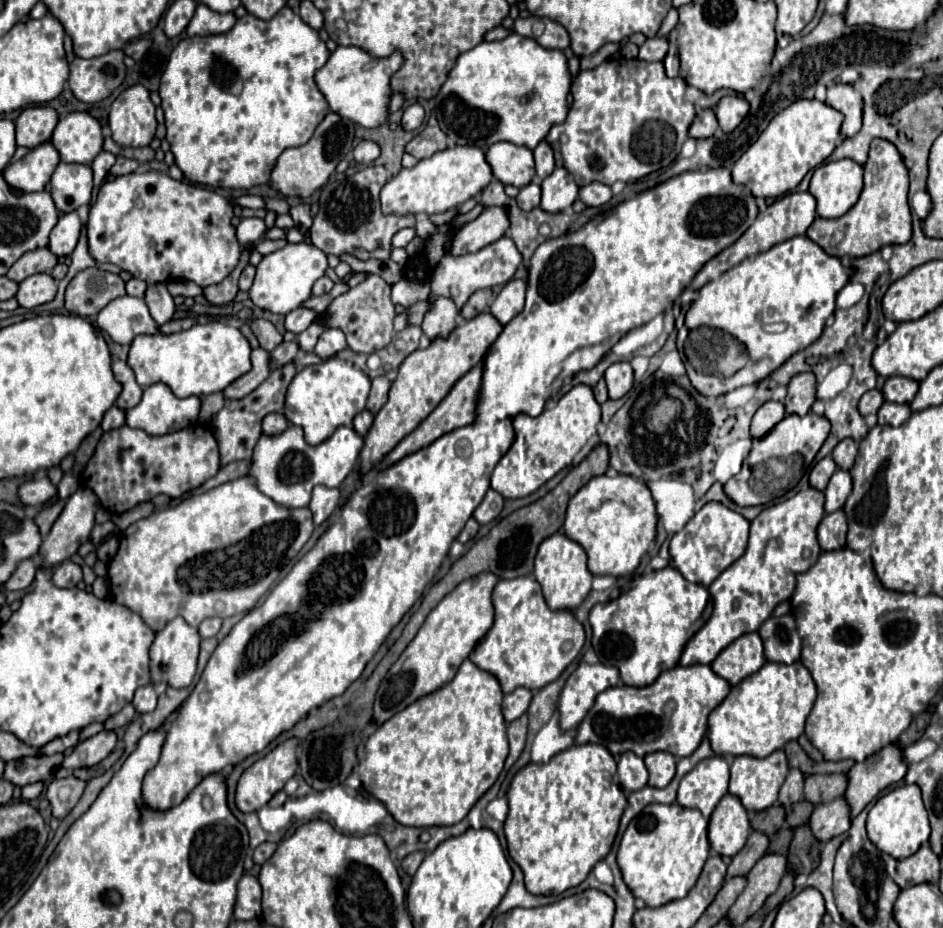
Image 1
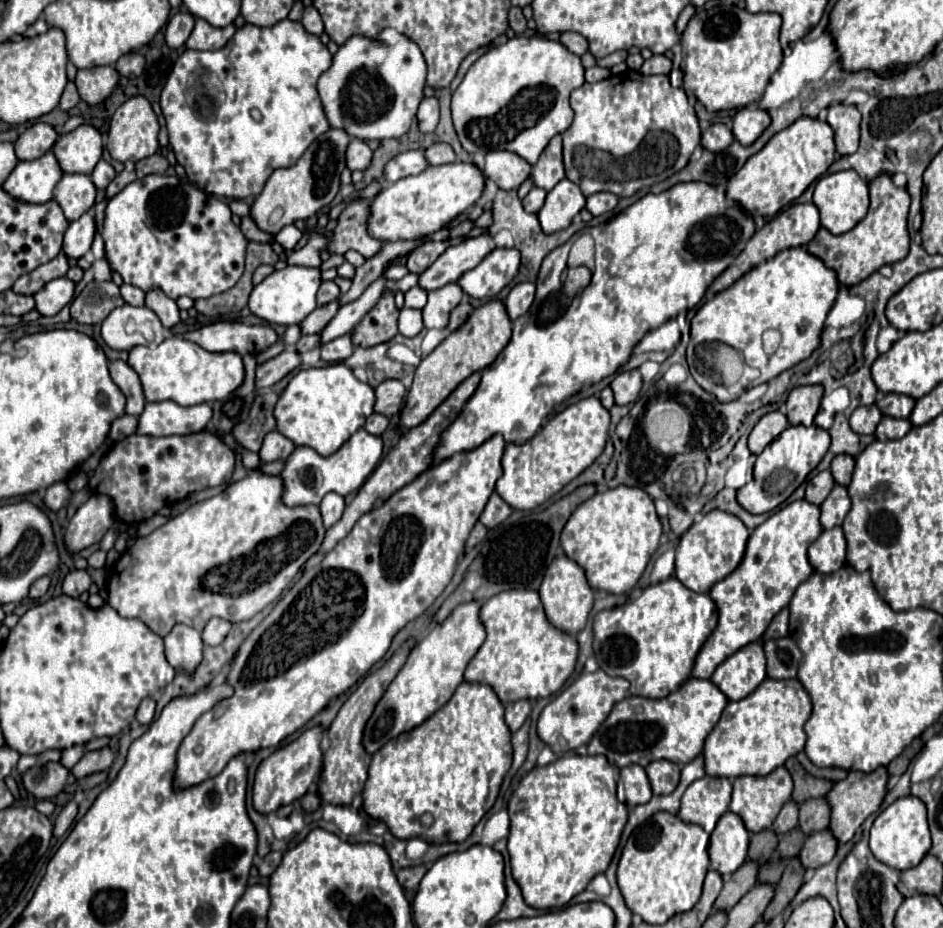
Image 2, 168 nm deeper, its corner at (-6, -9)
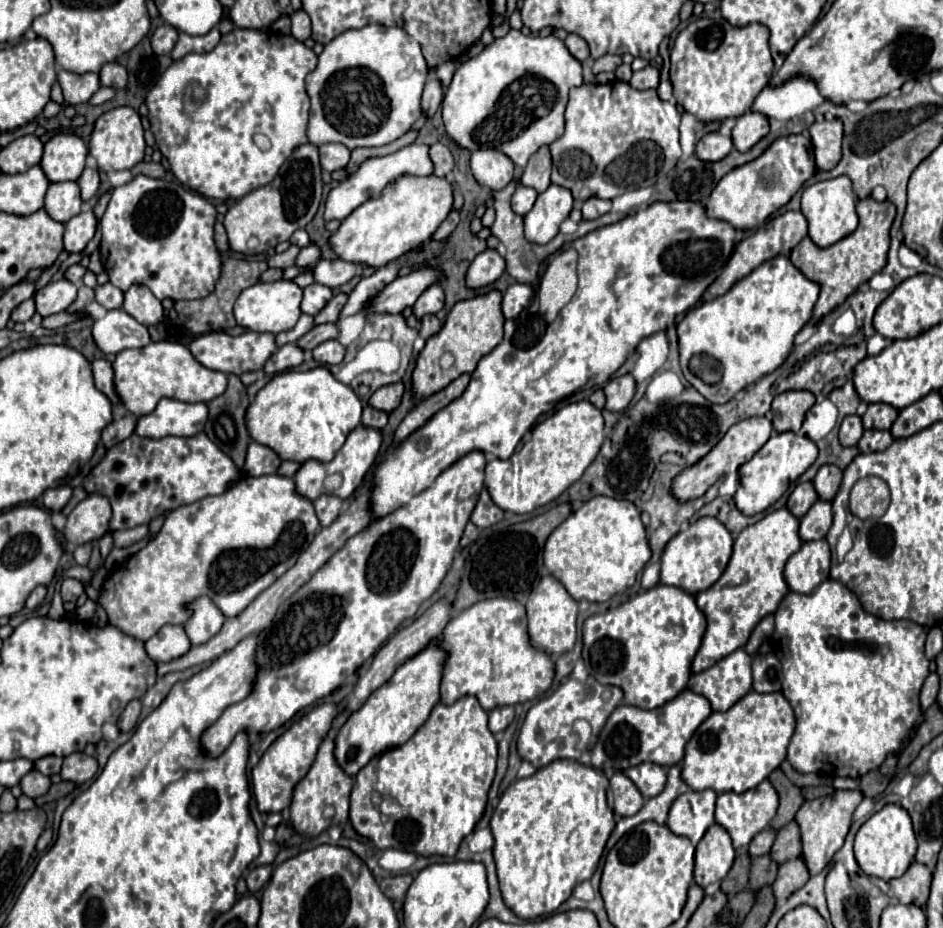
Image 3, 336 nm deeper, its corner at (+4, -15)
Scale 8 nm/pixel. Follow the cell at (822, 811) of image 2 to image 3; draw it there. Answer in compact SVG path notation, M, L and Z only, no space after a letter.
M796 821L788 823L786 827L782 827L778 831L778 837L772 845L772 859L778 863L784 863L788 859L794 859L802 853L802 835L800 835L800 827Z

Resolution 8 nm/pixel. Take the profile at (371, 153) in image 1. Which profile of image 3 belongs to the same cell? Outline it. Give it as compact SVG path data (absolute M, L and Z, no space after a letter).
M326 143L320 145L320 163L326 171L338 171L344 169L350 161L350 149L342 143Z

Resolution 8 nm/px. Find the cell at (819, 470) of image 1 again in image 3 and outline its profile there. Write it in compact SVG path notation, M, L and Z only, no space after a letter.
M806 481L806 483L798 483L796 489L792 491L790 499L788 499L788 509L792 511L792 515L796 515L798 519L802 519L806 515L806 511L818 501L818 495L816 495L816 489L812 485L812 481Z

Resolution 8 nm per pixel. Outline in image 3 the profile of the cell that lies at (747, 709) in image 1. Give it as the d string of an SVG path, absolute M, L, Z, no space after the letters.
M750 691L724 713L712 713L686 745L682 779L694 791L714 789L716 793L744 793L762 783L784 759L796 717L782 693L760 695Z

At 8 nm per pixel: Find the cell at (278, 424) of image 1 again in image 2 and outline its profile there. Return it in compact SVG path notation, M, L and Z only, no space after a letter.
M270 431L270 433L266 433L264 443L262 443L262 449L258 451L258 455L260 455L260 461L264 461L264 463L284 461L294 451L294 447L296 445L290 439L282 437L282 433Z

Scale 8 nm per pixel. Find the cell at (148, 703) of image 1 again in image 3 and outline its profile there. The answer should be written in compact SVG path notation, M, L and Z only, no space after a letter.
M138 699L130 701L130 703L126 705L126 709L124 709L124 713L122 713L120 719L118 719L120 731L132 731L132 729L136 727L136 723L138 723L140 711L142 711L142 703L140 703Z

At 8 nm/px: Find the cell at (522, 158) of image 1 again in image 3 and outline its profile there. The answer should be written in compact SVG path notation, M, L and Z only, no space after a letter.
M480 149L472 153L470 169L482 187L492 191L504 189L514 179L514 163L496 149Z

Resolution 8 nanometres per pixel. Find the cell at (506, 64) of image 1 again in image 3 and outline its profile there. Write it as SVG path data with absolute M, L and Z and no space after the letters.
M510 31L508 35L496 39L492 45L454 73L454 79L442 101L442 119L448 137L452 137L462 149L470 153L476 149L498 149L510 157L510 161L524 169L530 155L536 153L542 145L550 145L564 133L564 107L568 103L570 87L582 85L582 67L580 61L570 55L564 47L564 41L554 35L534 37L524 35L522 31Z

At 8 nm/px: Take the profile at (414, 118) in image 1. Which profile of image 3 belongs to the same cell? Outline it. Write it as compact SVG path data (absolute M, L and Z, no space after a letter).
M430 77L430 81L426 83L426 87L424 87L424 93L422 93L422 113L430 119L436 111L438 111L438 107L440 107L440 103L442 103L442 87L440 87L440 83L434 79L434 77Z

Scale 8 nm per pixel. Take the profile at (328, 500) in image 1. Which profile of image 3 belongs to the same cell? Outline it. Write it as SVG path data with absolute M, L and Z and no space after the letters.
M322 495L314 501L314 509L316 509L316 517L320 521L322 527L328 527L342 511L344 501L338 499L336 495Z

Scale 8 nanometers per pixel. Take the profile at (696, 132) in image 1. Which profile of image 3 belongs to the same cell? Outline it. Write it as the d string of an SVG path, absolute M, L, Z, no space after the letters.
M708 133L696 143L696 155L702 161L720 161L732 149L732 139L720 133Z

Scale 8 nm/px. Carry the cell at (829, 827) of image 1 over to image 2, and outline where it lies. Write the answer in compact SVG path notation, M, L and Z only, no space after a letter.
M828 829L806 837L804 847L798 855L802 867L804 869L818 869L818 867L830 863L836 853L836 847L838 847L838 841L832 837L832 833Z

